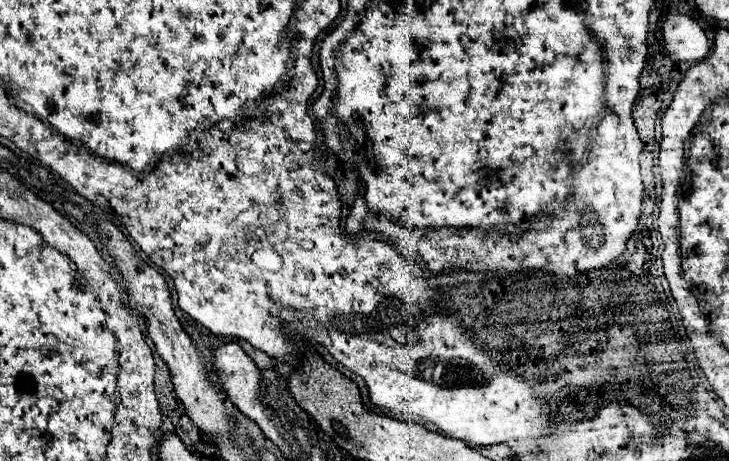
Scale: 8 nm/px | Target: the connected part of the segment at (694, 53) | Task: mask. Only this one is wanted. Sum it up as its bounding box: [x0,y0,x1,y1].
[664,15,710,63]

